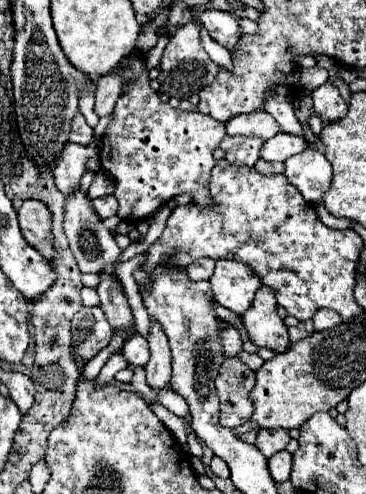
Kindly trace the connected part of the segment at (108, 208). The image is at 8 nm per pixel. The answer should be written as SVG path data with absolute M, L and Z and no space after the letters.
M106 195L106 197L102 197L102 199L94 199L92 203L94 203L94 209L96 209L96 213L100 215L100 219L112 217L112 215L116 215L116 211L118 211L118 203L116 203L116 197L114 197L114 195Z

